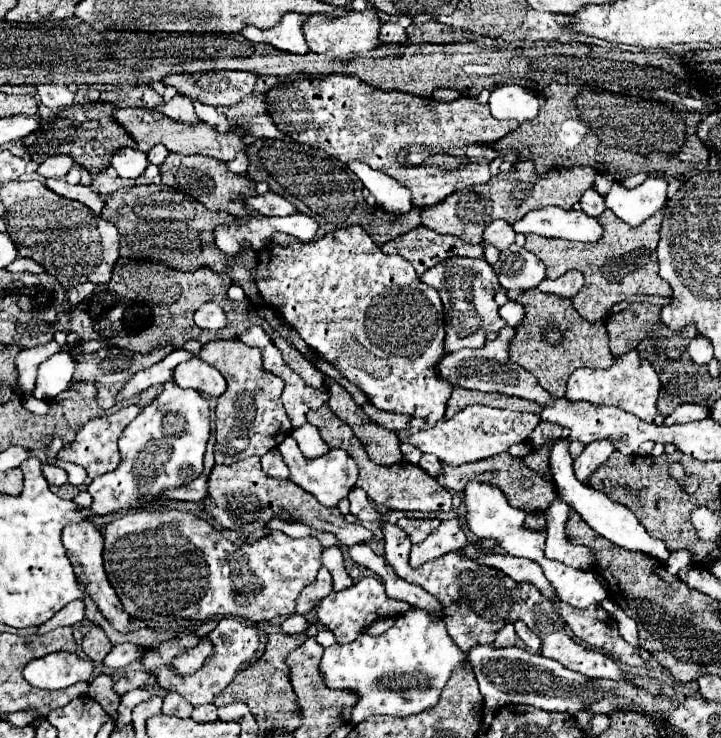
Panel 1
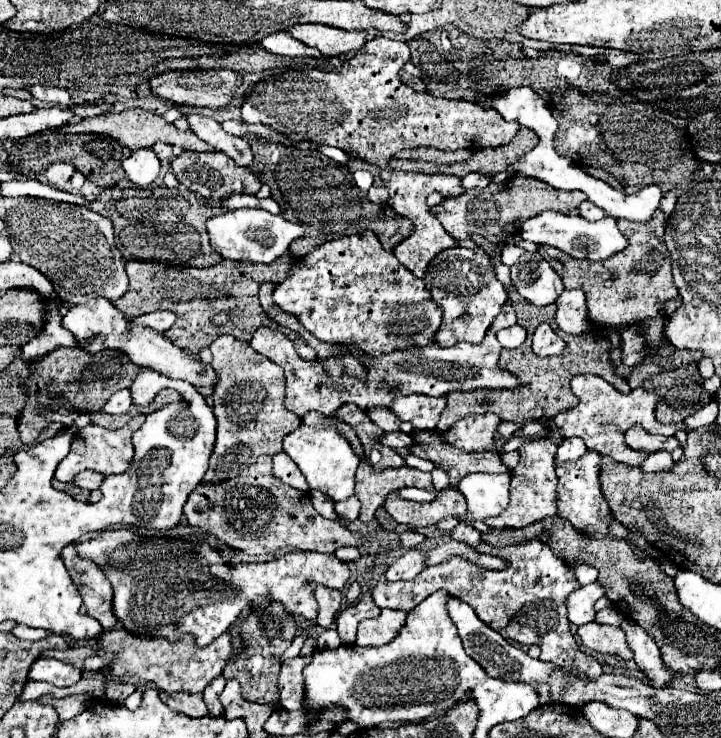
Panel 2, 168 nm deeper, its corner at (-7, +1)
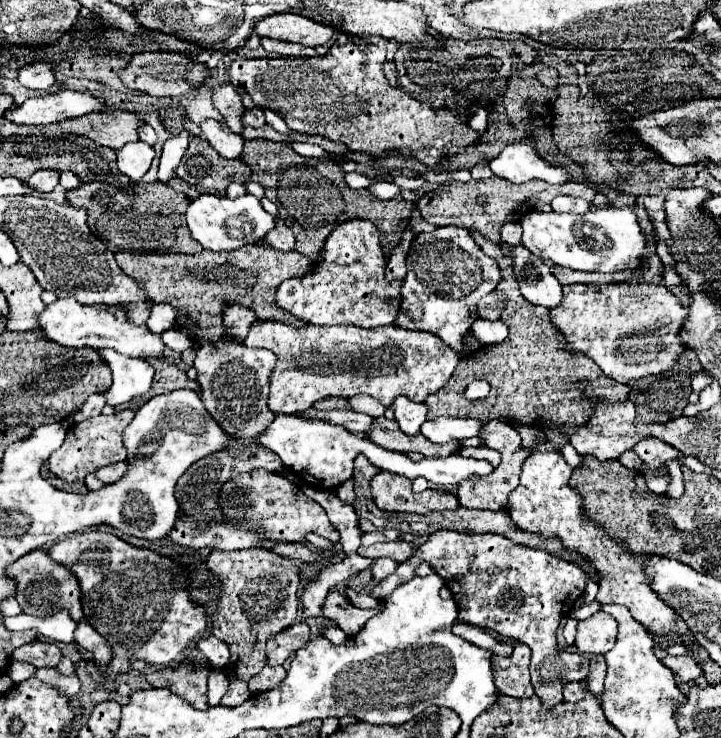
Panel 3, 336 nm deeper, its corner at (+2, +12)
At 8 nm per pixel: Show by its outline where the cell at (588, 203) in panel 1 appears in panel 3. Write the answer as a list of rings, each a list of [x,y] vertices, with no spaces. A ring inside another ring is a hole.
[[[557,196],[553,202],[551,202],[551,208],[555,212],[573,212],[573,214],[585,214],[591,204],[587,204],[585,200],[581,198],[575,198],[575,196]]]

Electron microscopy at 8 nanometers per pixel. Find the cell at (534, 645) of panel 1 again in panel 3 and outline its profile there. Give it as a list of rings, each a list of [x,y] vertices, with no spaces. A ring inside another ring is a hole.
[[[517,644],[509,658],[501,658],[501,664],[491,664],[495,686],[501,694],[513,698],[527,698],[533,694],[533,686],[529,680],[529,660],[531,648],[525,644]]]

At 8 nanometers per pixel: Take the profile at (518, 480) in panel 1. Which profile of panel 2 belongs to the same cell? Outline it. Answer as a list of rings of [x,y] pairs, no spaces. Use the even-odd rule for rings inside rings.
[[[420,431],[414,433],[414,437],[416,445],[410,449],[410,453],[428,459],[436,467],[444,469],[450,477],[450,487],[456,487],[456,483],[470,473],[510,473],[510,469],[504,467],[498,453],[460,451],[448,443],[442,443],[436,431]]]

